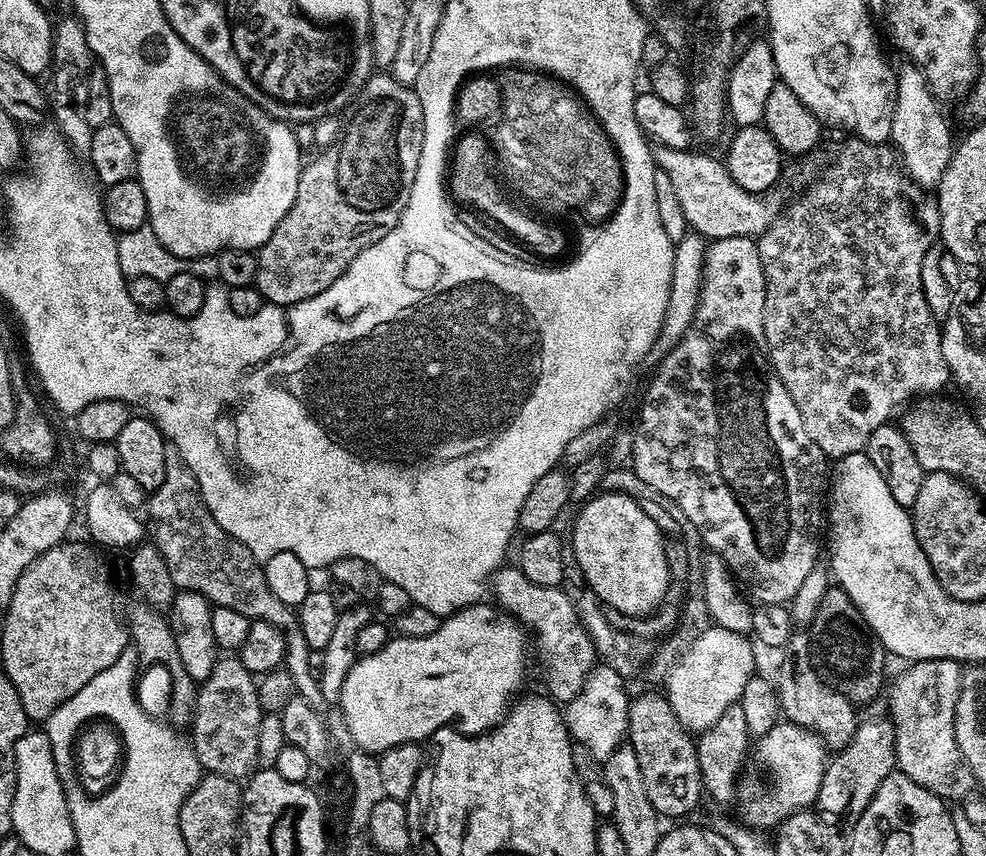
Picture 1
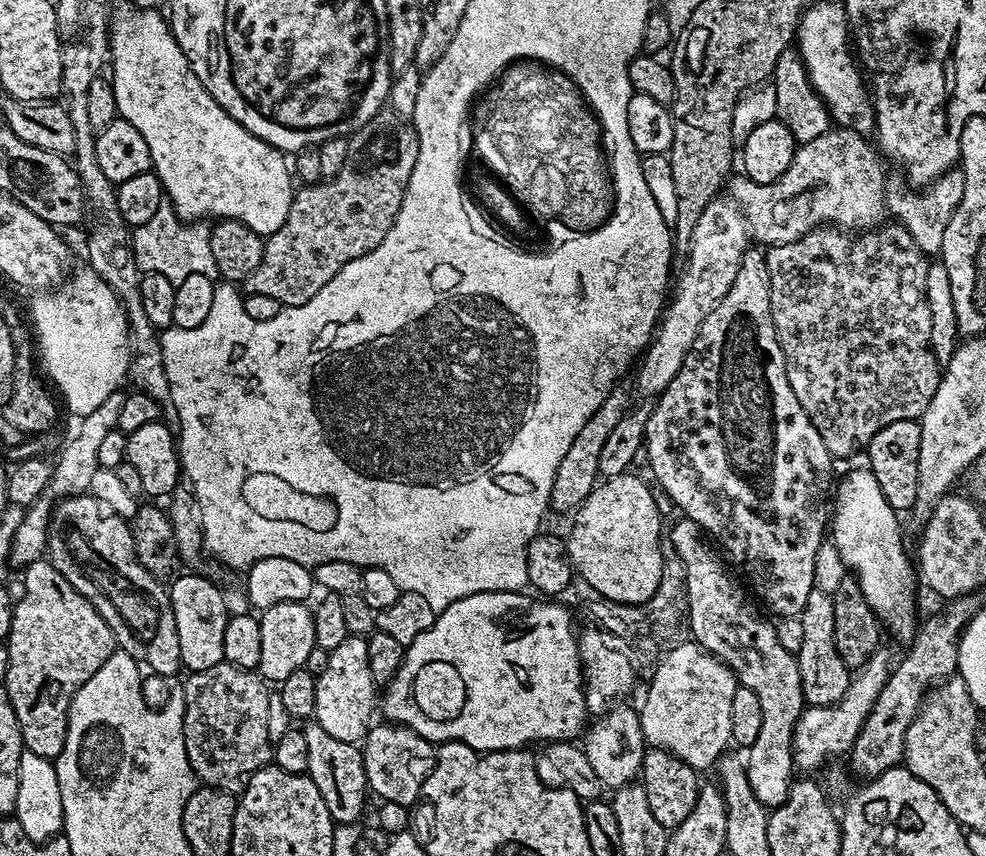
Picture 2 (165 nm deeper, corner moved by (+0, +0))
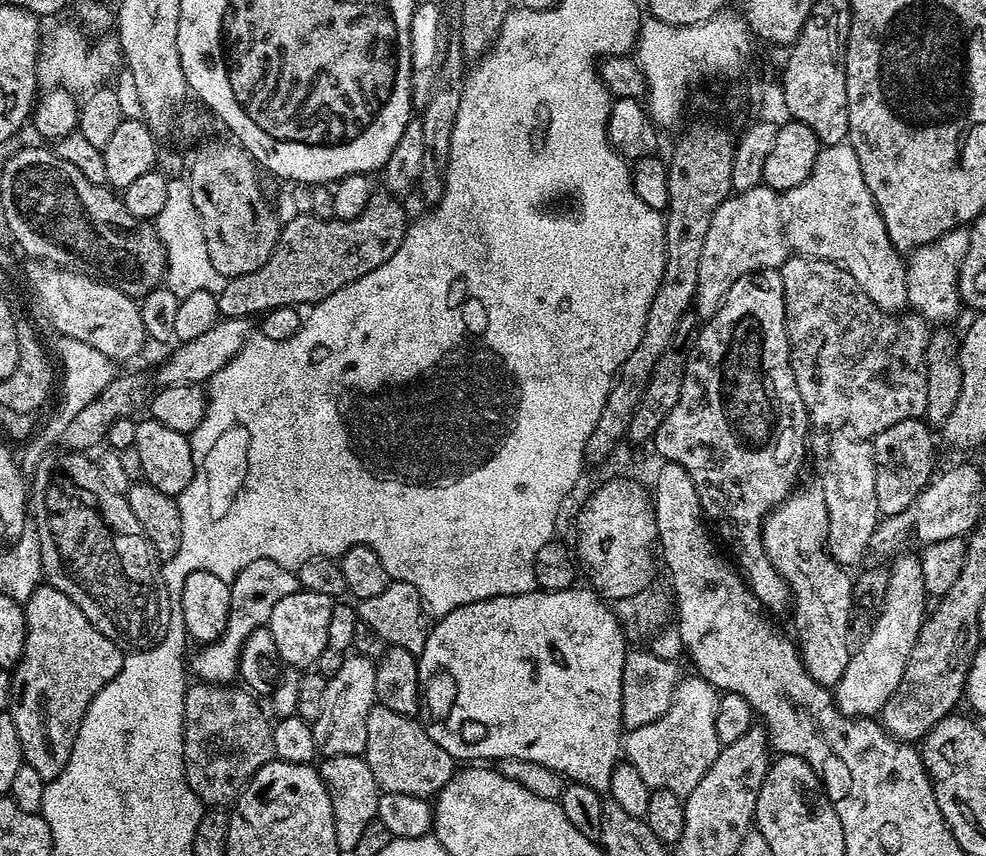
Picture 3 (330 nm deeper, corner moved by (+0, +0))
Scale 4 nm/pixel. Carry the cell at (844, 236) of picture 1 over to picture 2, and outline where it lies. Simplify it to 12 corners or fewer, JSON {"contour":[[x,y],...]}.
{"contour":[[903,226],[767,249],[786,378],[833,458],[941,365]]}

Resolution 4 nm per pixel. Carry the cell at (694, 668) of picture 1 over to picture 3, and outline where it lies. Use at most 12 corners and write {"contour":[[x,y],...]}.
{"contour":[[685,675],[622,740],[650,790],[687,796],[718,758],[718,689]]}

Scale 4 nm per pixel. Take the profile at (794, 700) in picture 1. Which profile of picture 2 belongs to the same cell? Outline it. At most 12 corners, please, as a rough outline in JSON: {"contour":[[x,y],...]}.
{"contour":[[813,590],[795,658],[805,705],[836,704],[850,670],[831,595]]}

